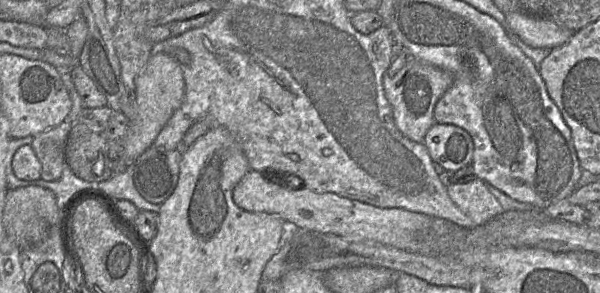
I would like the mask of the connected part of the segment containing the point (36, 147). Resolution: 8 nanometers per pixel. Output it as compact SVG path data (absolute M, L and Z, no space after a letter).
M62 122L34 136L31 146L41 164L41 179L55 181L66 165L65 145L72 124Z

